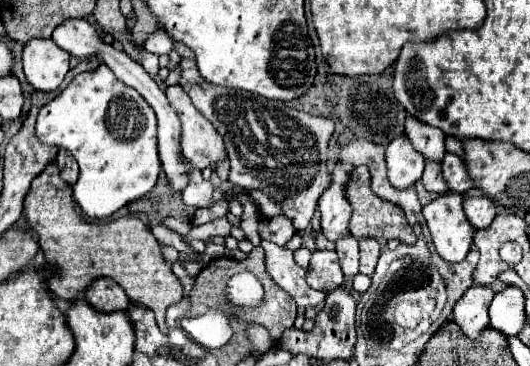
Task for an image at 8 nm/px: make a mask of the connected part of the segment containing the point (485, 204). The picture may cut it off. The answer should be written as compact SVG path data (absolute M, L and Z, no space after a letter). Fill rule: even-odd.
M472 193L464 199L464 213L476 229L486 229L496 217L496 205L492 199L480 193Z

